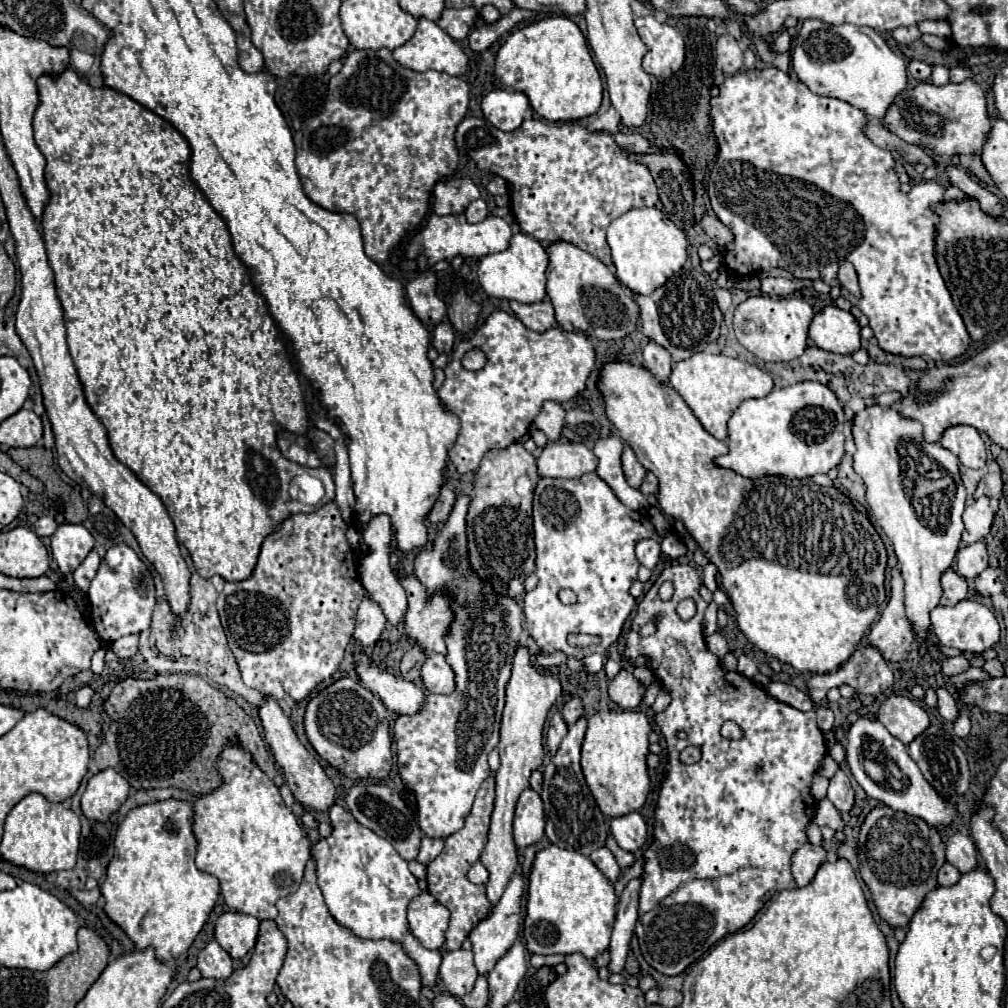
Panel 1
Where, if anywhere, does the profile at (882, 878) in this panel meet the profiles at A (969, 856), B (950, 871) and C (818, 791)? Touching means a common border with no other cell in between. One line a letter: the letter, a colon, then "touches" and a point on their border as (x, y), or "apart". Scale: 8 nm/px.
A: touches (945, 852)
B: touches (938, 872)
C: apart

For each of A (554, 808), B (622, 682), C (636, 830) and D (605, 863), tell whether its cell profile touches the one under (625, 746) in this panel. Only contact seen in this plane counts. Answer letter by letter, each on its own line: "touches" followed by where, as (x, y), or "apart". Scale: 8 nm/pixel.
A: touches (585, 779)
B: touches (630, 709)
C: touches (624, 814)
D: apart

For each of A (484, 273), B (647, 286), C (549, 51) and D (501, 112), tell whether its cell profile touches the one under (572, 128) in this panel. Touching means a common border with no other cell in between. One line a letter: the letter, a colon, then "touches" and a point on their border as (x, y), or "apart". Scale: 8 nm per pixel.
A: touches (529, 234)
B: touches (613, 220)
C: touches (555, 121)
D: touches (504, 130)

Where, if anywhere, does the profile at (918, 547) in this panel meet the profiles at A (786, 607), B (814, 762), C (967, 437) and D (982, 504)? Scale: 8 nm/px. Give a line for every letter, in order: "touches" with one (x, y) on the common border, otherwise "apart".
A: touches (872, 520)
B: apart
C: touches (951, 452)
D: touches (963, 523)

